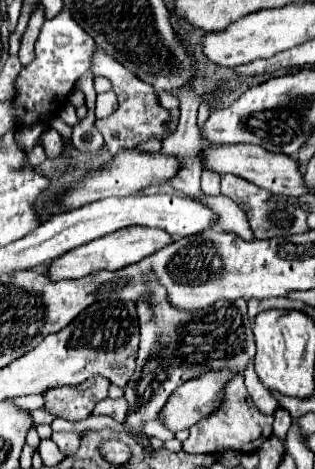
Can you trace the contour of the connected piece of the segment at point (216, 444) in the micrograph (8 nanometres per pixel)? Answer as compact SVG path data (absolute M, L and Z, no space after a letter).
M235 377L227 389L225 389L225 403L209 417L201 419L199 423L195 423L189 431L189 439L183 441L183 451L185 453L223 453L227 449L237 451L237 453L255 453L261 443L265 441L263 437L263 429L259 425L257 415L253 413L255 407L251 403L251 397L243 385L243 377Z

